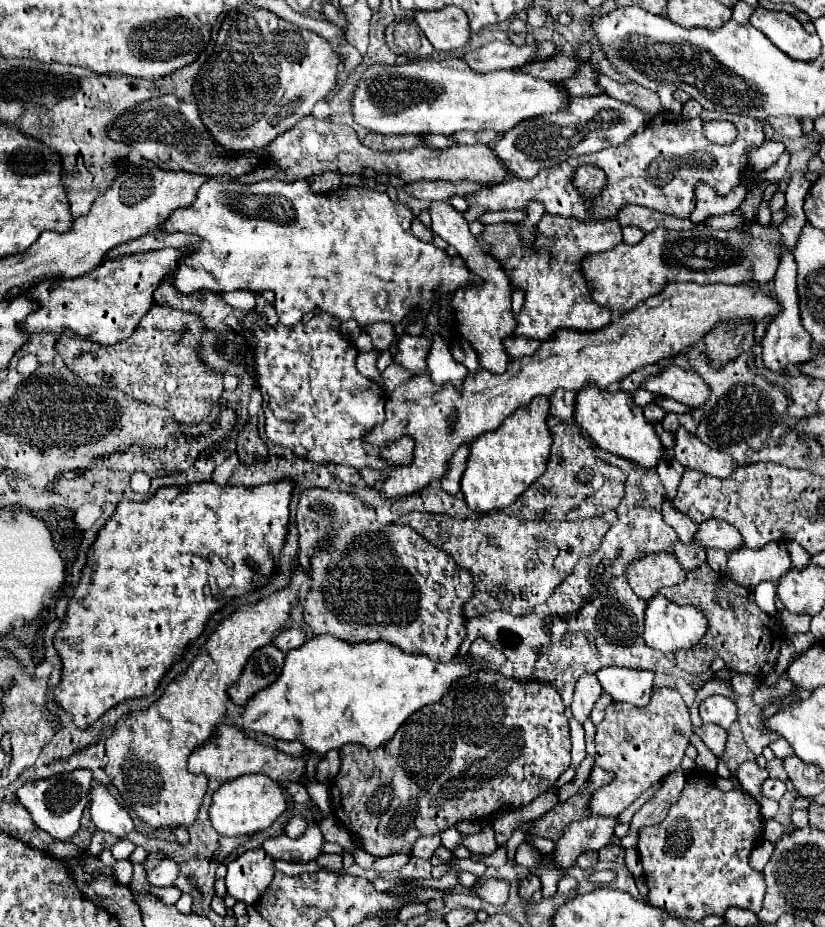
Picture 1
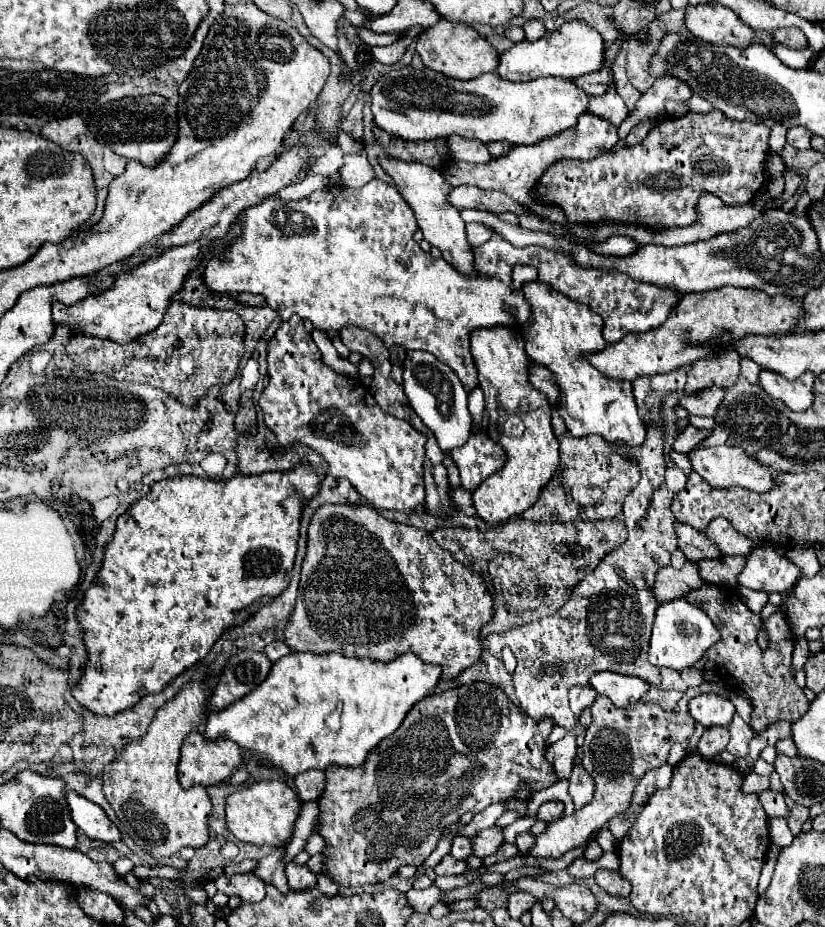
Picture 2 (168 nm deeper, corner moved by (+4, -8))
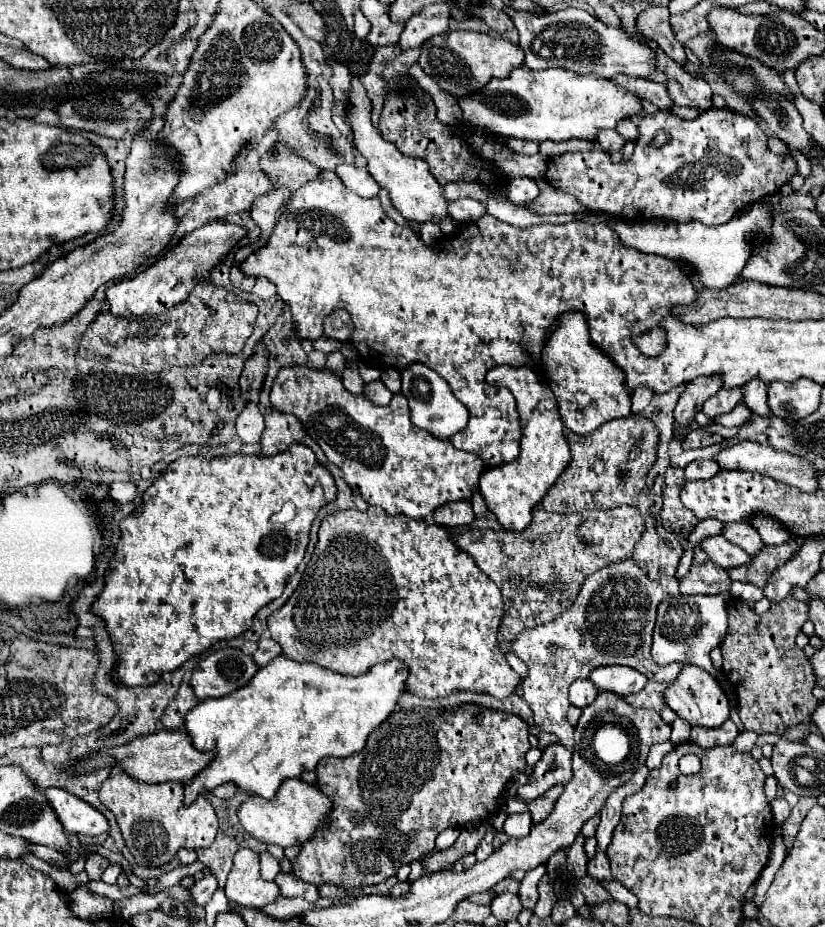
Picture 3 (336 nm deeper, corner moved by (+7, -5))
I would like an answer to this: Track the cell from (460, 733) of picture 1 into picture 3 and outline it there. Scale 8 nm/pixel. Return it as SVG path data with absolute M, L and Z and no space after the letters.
M459 706L459 708L415 708L413 712L395 712L391 714L391 718L387 718L381 726L377 726L361 752L349 756L349 758L323 758L317 764L317 786L329 794L329 798L333 800L333 810L331 810L331 822L329 826L319 832L311 842L301 846L301 852L293 858L293 876L311 882L315 886L321 884L333 884L333 886L341 886L345 890L349 888L361 888L361 886L371 886L371 884L379 884L383 880L387 880L389 876L393 876L397 872L397 868L401 864L411 864L415 860L421 860L425 854L431 854L435 848L435 838L441 830L449 828L449 826L457 826L463 828L469 822L479 822L479 820L487 820L497 812L497 806L501 806L507 784L511 782L511 778L517 772L525 770L525 754L529 752L529 726L525 724L525 720L521 720L515 714L507 714L507 712L495 712L495 710L487 710L483 706Z

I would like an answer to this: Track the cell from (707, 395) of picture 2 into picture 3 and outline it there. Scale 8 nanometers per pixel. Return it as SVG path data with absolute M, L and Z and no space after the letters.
M719 390L713 398L709 398L709 402L705 402L703 412L715 418L731 412L741 400L743 400L743 390Z

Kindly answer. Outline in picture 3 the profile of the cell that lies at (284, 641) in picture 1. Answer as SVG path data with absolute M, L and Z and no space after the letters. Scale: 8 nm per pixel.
M271 638L259 640L259 648L253 652L253 660L259 668L277 656L281 656L281 646L277 646L277 642L273 642Z

